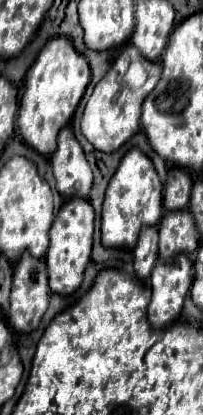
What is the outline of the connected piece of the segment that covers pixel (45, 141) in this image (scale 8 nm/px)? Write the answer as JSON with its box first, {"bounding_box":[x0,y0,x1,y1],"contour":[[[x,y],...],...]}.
{"bounding_box":[17,37,91,155],"contour":[[[53,37],[37,55],[35,63],[29,67],[25,77],[25,93],[19,105],[17,125],[23,139],[37,149],[41,155],[51,155],[57,147],[57,133],[63,125],[67,125],[79,105],[85,87],[89,83],[91,71],[89,63],[83,55],[79,55],[69,37]]]}

